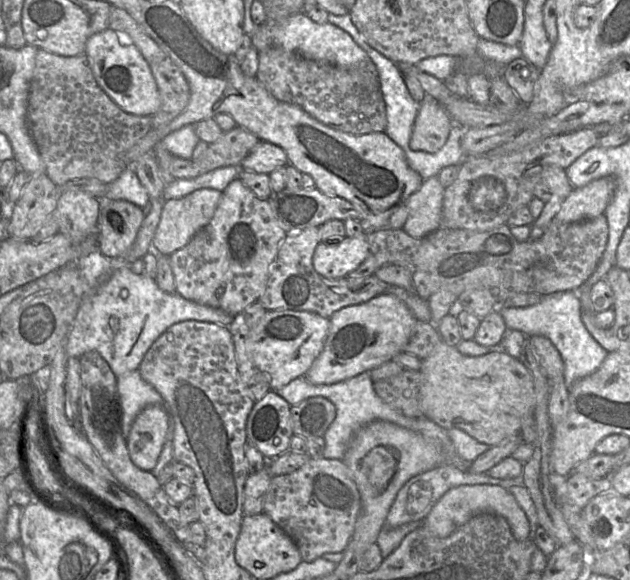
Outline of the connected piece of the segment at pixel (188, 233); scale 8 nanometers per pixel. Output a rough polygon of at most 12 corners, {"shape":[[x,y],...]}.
{"shape":[[222,193],[166,200],[152,250],[169,256],[211,221]]}

